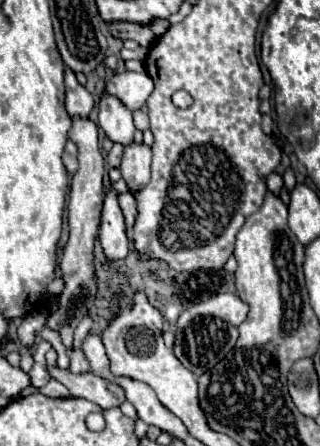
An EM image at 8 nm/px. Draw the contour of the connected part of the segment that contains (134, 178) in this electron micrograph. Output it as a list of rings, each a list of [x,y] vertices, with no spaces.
[[[132,143],[130,147],[124,149],[120,171],[132,195],[142,191],[142,187],[150,181],[150,161],[152,161],[152,149],[146,147],[144,143]]]

